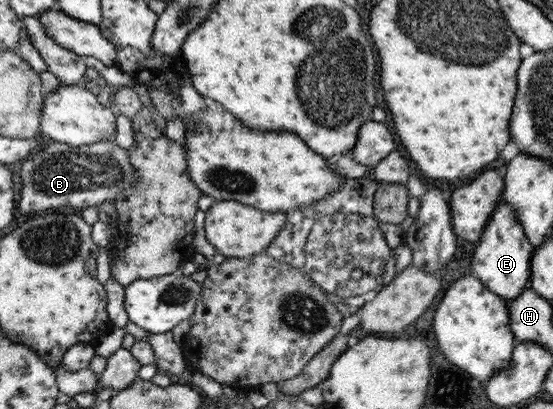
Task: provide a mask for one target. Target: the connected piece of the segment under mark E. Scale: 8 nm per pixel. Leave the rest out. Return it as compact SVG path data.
M503 193L499 197L499 203L495 205L495 211L491 213L485 229L481 231L481 237L477 243L479 245L471 259L470 275L505 302L519 297L519 293L529 284L529 275L531 275L529 259L534 253L534 248L527 241L519 221L515 219L513 209L503 199Z

